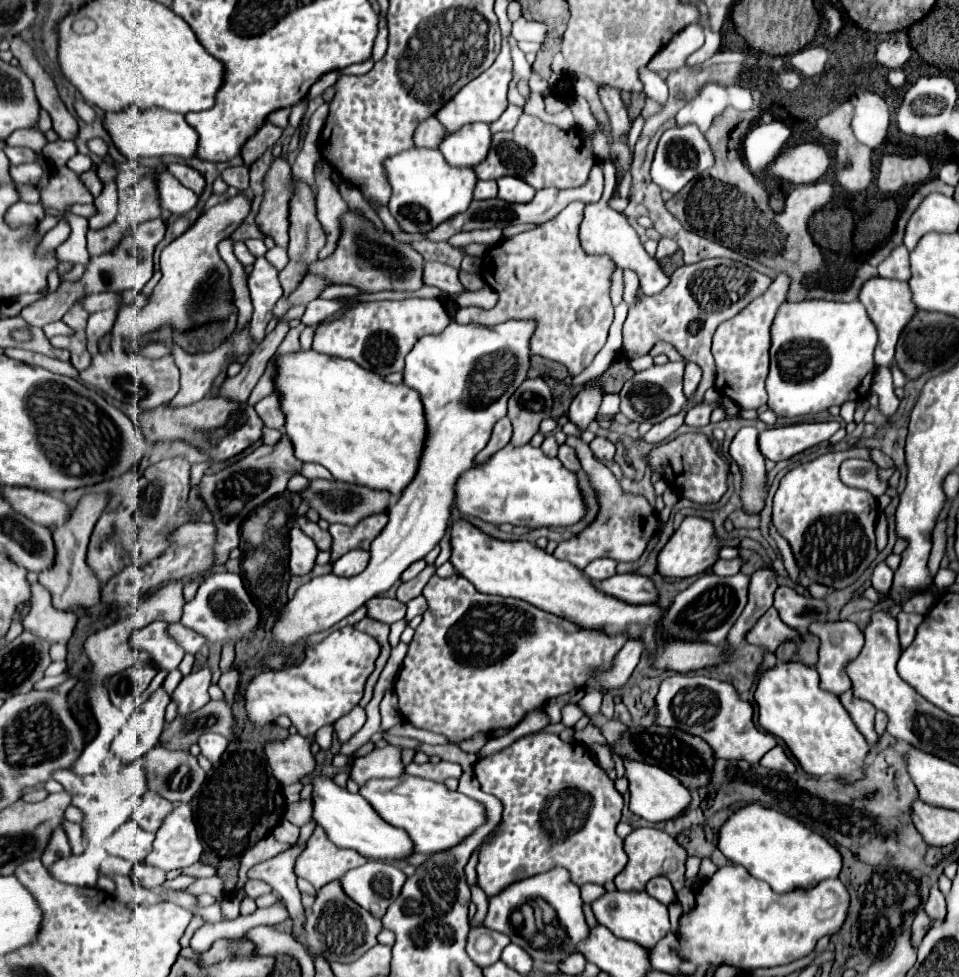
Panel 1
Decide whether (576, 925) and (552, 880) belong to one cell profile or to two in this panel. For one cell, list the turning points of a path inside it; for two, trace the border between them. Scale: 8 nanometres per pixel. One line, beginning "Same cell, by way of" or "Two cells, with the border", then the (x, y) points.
Same cell, by way of (561, 904)

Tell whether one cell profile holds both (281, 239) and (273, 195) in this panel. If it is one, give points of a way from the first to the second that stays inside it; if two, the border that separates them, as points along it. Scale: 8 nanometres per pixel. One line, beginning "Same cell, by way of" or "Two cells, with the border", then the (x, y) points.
Same cell, by way of (278, 217)

